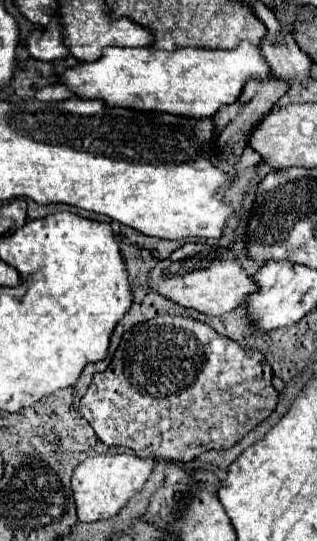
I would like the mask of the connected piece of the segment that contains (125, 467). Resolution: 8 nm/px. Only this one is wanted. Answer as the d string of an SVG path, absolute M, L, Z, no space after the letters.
M95 455L85 459L73 473L73 497L77 503L77 517L81 521L99 521L113 517L127 501L145 485L153 469L153 457L137 455Z

